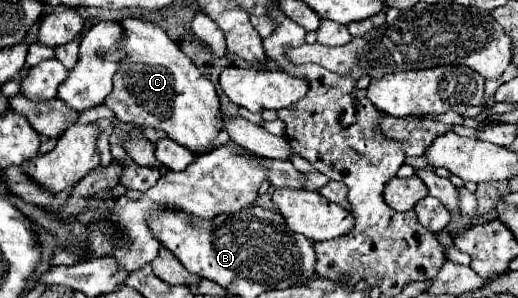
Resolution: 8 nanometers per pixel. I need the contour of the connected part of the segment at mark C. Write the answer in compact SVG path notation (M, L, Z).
M123 19L119 25L123 27L125 59L119 63L113 91L105 99L105 105L123 123L139 125L141 129L161 129L191 153L209 153L223 125L219 95L213 83L201 75L193 61L183 55L159 25L143 19Z

